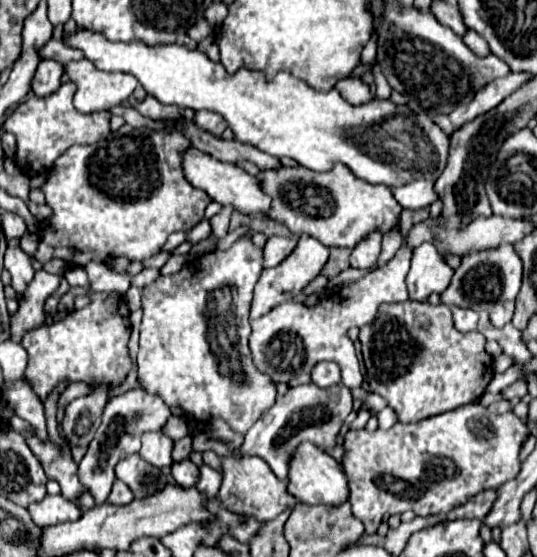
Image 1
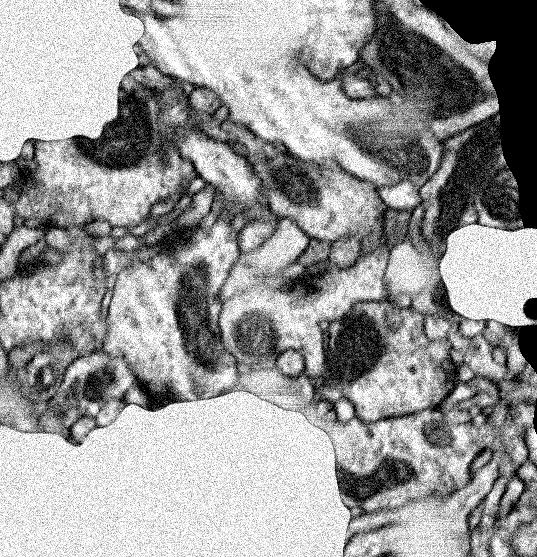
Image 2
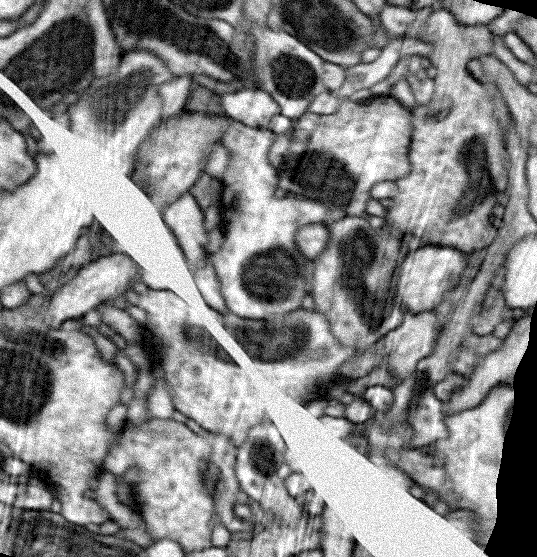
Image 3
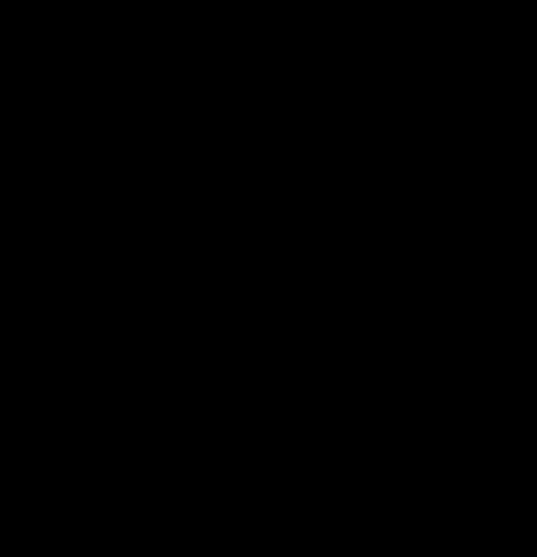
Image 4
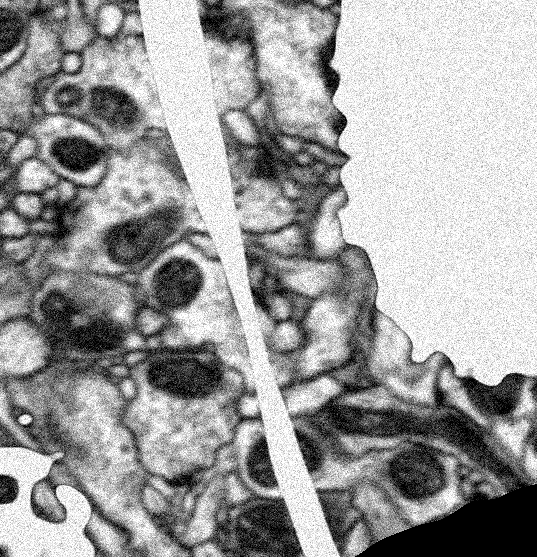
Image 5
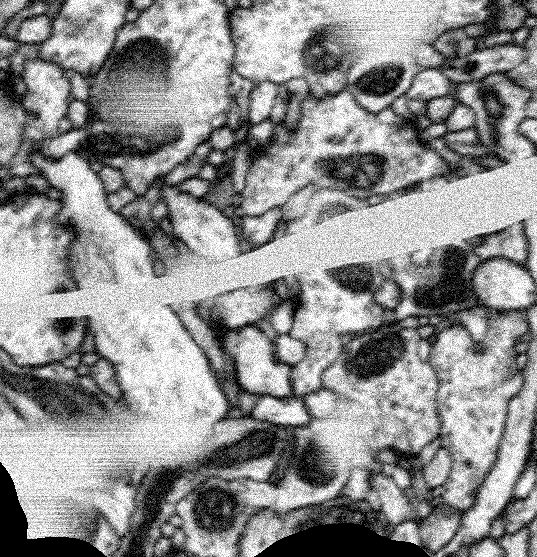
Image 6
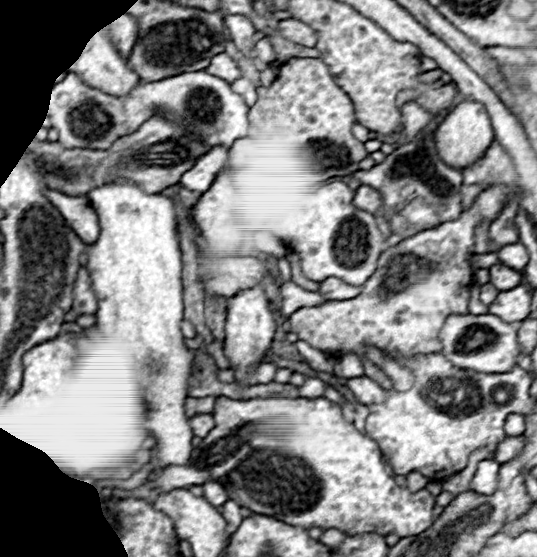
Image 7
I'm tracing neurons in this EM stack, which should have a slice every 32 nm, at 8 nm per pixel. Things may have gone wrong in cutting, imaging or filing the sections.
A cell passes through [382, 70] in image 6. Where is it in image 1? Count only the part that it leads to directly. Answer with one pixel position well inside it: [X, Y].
[127, 417]

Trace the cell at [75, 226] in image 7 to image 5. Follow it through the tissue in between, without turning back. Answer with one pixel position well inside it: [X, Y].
[451, 391]

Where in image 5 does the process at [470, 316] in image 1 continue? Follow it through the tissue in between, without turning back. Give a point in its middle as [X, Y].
[226, 458]

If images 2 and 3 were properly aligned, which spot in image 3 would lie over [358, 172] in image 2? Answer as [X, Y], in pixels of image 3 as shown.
[140, 134]

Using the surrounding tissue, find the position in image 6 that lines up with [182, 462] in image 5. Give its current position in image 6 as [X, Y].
[399, 439]

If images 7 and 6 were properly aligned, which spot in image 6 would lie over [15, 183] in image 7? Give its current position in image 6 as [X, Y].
[118, 506]

